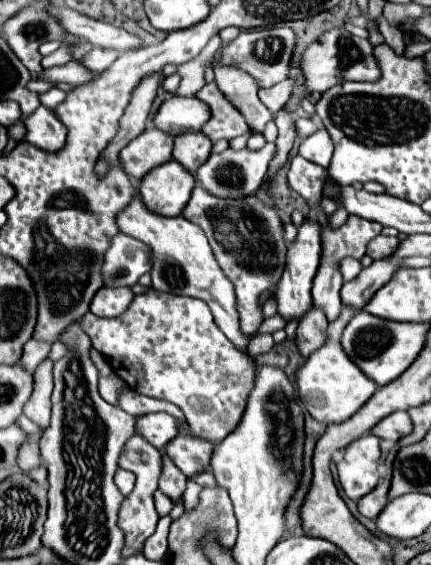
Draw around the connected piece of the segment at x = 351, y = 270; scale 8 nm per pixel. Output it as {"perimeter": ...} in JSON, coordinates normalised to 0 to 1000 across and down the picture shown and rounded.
{"perimeter":[[[800,457],[800,460],[791,460],[791,471],[787,471],[791,478],[791,485],[796,485],[796,496],[805,499],[805,496],[819,496],[833,481],[838,481],[838,464],[833,460],[819,460],[819,457]]]}

